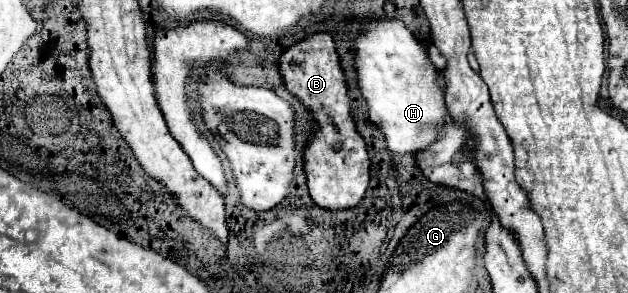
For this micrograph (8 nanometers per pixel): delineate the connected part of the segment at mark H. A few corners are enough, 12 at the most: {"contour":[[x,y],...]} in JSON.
{"contour":[[399,19],[365,21],[359,87],[387,149],[445,125],[441,73]]}

